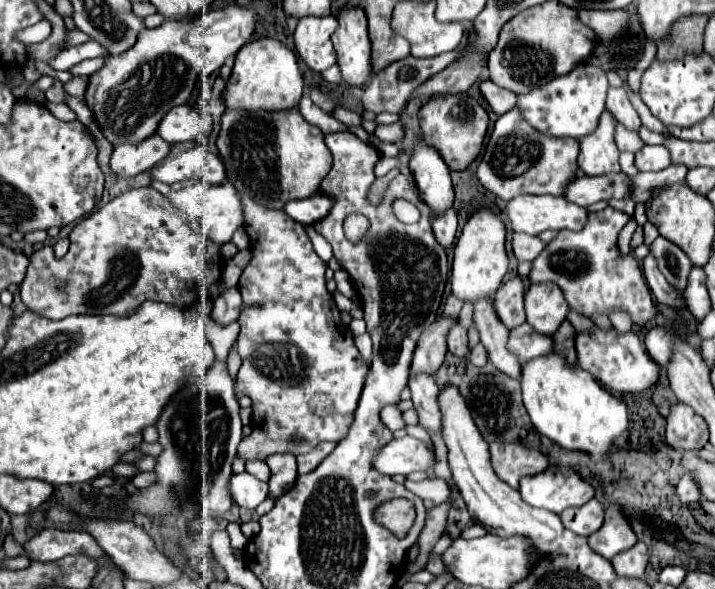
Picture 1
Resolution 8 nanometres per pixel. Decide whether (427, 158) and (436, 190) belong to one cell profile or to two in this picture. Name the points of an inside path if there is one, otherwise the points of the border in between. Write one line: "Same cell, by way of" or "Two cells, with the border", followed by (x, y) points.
Same cell, by way of (436, 185)

